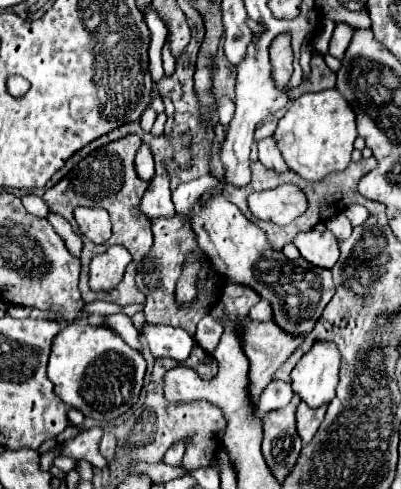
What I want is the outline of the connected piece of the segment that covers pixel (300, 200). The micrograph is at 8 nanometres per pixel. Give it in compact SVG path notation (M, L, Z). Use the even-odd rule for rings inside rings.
M284 184L267 192L251 194L249 210L259 220L269 220L273 224L291 224L307 210L307 198L298 186Z

